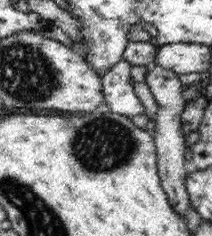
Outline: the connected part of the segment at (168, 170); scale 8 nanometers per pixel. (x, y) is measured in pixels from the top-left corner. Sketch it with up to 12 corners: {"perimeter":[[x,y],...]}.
{"perimeter":[[149,66],[146,86],[159,105],[154,144],[172,210],[190,210],[185,176],[181,76]]}

